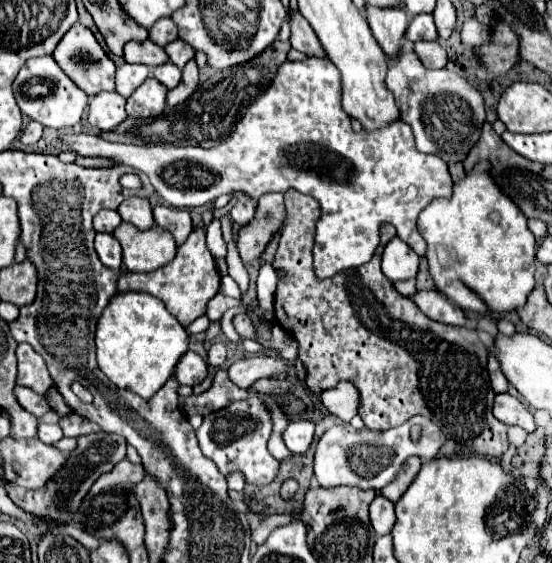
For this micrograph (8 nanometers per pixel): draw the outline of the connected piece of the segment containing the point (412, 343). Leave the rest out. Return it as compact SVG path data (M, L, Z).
M287 191L285 193L285 203L287 203L287 221L285 221L285 227L281 231L281 237L279 237L279 249L275 253L275 259L273 259L273 269L275 271L281 271L285 273L283 279L277 281L277 291L275 291L275 319L279 319L279 323L291 331L291 335L299 341L299 359L303 361L305 369L307 369L307 377L305 377L305 383L309 387L309 391L313 393L313 397L319 397L323 391L327 389L333 389L339 381L351 381L357 385L361 397L363 397L363 405L361 405L361 417L365 421L365 427L369 429L375 429L375 431L385 431L385 429L391 429L391 427L397 427L397 425L403 425L407 419L411 419L413 415L429 415L429 419L433 419L433 423L441 429L441 433L447 437L441 453L443 455L485 455L485 457L499 457L503 451L507 451L507 425L503 425L501 421L497 421L493 417L493 397L495 397L495 391L491 389L491 383L489 383L489 375L487 375L487 347L481 343L479 335L475 329L469 329L469 327L451 327L451 325L443 325L443 323L437 323L433 319L429 319L427 315L423 315L415 303L409 299L409 297L401 297L395 289L393 289L393 283L389 279L385 279L385 275L381 273L381 255L383 255L383 249L385 249L385 243L391 241L395 237L395 229L391 225L381 225L381 245L377 247L373 259L367 263L367 265L361 265L357 269L349 269L349 271L343 271L341 275L335 275L333 279L317 279L315 273L313 273L313 237L315 237L315 223L319 219L319 203L309 197L309 195L301 195L297 191Z

